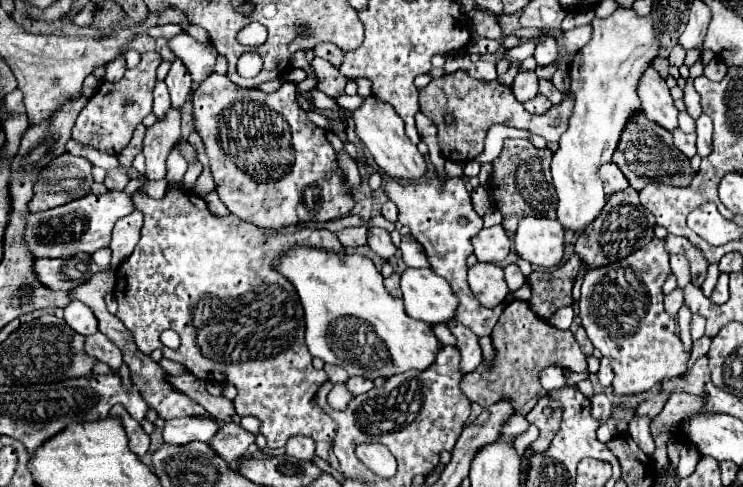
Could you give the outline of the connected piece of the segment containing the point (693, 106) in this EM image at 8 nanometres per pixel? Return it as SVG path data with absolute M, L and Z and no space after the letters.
M696 63L690 69L690 77L685 85L685 99L683 101L687 105L687 113L693 119L697 119L703 113L703 109L701 109L701 99L699 99L699 95L697 95L697 91L695 91L695 87L693 86L694 79L696 78Z

